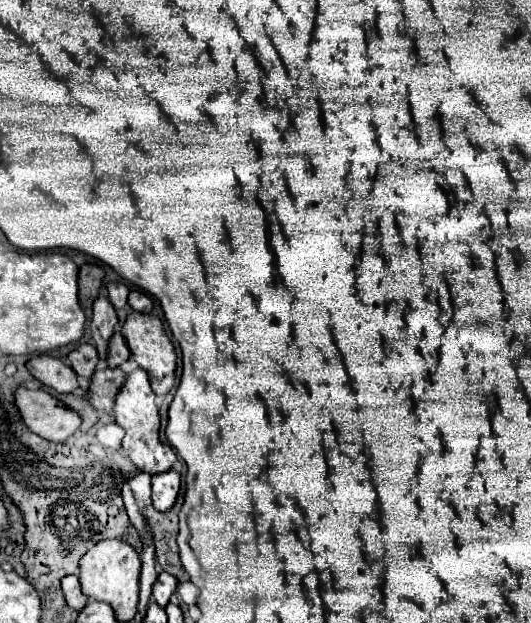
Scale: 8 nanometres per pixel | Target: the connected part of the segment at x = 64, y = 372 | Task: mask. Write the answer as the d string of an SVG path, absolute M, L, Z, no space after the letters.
M51 355L33 357L27 363L27 369L37 381L41 381L43 385L51 387L57 393L73 393L79 387L77 373L57 357L51 357Z

